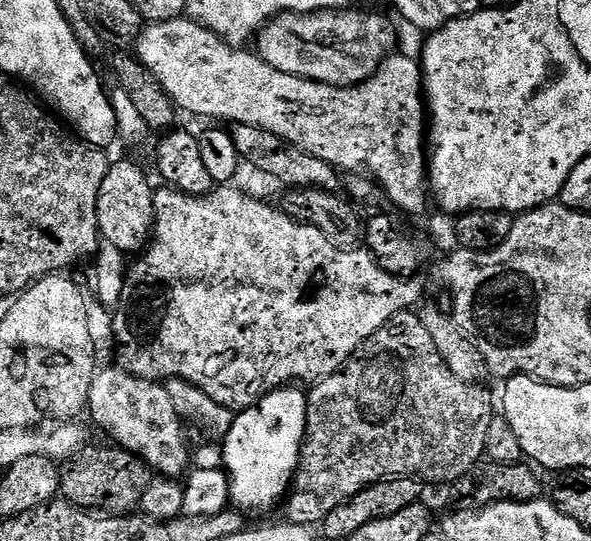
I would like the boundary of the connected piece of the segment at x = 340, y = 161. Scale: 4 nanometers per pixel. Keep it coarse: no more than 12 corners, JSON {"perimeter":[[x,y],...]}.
{"perimeter":[[191,17],[135,58],[181,112],[266,129],[408,215],[430,207],[426,92],[393,53],[335,87]]}

